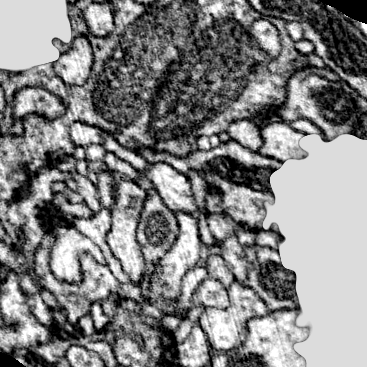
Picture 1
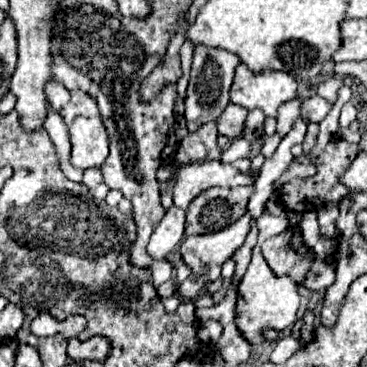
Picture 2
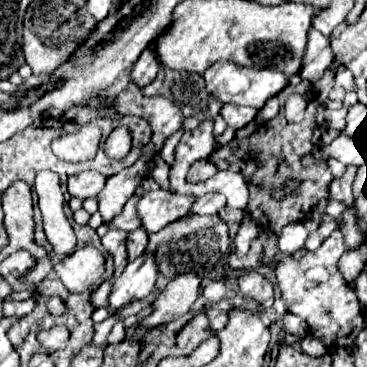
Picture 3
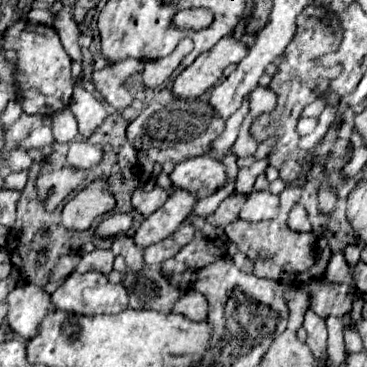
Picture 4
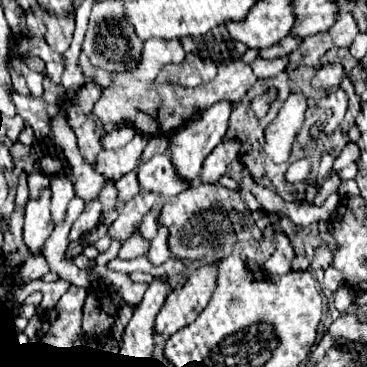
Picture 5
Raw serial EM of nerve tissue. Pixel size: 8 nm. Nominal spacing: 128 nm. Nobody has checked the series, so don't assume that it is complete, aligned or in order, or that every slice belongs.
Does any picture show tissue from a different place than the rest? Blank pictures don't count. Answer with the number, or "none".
none

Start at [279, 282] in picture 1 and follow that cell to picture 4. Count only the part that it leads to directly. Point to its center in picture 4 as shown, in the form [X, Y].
[155, 228]

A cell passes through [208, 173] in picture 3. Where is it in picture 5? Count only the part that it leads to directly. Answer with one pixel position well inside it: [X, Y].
[217, 166]

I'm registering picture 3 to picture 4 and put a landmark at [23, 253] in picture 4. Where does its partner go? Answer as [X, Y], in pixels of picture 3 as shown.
[312, 112]

